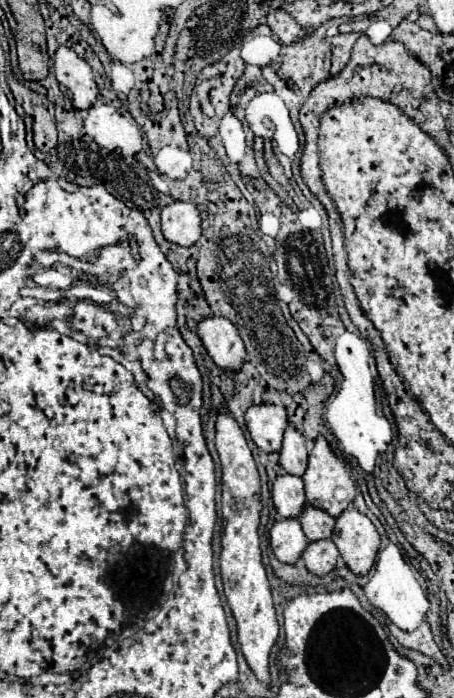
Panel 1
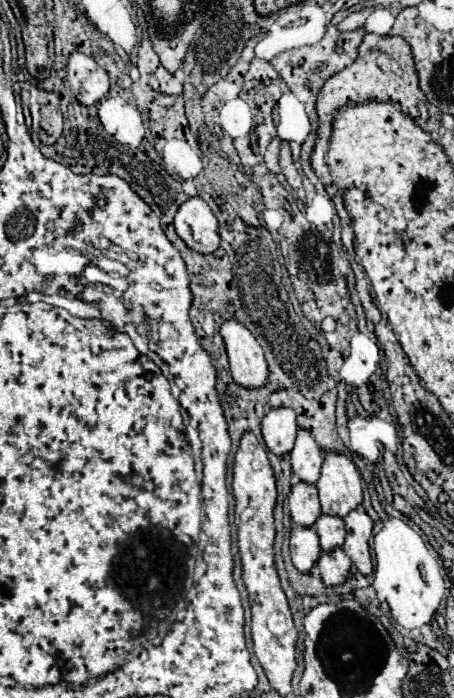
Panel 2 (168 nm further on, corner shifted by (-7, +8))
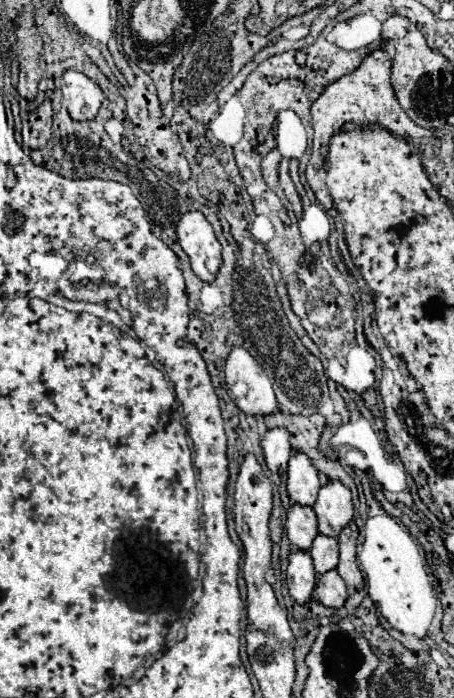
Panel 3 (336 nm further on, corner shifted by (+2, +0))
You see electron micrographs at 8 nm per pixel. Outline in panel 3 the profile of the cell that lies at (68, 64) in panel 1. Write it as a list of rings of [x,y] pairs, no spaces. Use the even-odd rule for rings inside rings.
[[[67,70],[63,74],[63,108],[73,120],[93,120],[103,104],[101,88],[89,80],[85,74]]]

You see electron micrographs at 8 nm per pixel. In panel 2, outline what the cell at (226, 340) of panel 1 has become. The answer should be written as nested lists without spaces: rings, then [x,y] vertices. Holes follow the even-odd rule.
[[[226,320],[220,326],[220,336],[226,344],[234,382],[244,388],[262,386],[268,380],[268,366],[264,360],[264,350],[254,334],[242,322]]]

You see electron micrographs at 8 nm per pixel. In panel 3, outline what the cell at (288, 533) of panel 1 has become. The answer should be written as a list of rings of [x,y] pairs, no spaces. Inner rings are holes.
[[[291,550],[289,568],[287,568],[287,586],[291,598],[297,600],[297,604],[307,604],[313,598],[315,584],[317,584],[317,576],[309,552]]]

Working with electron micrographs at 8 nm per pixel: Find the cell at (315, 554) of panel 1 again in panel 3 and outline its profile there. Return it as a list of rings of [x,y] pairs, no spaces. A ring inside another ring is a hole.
[[[329,570],[317,578],[317,588],[315,588],[313,596],[317,602],[321,602],[327,608],[341,608],[349,594],[347,594],[345,582],[341,580],[339,572]]]

